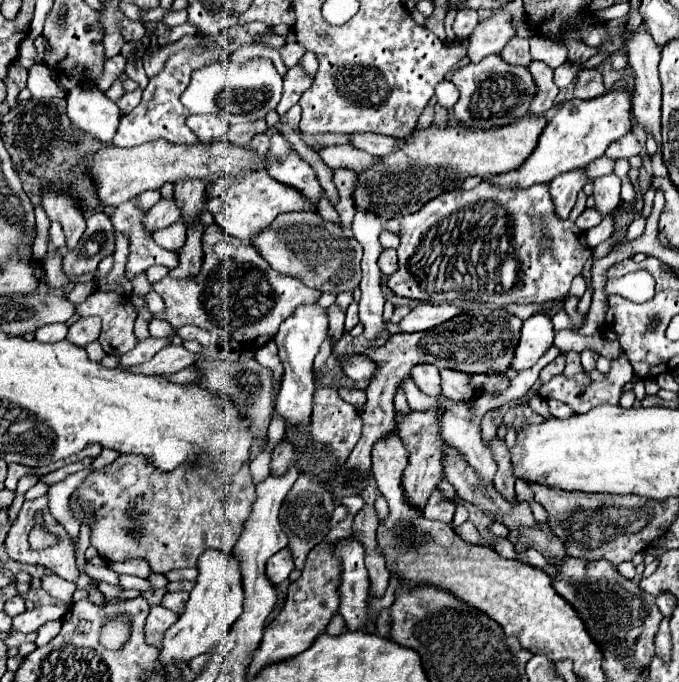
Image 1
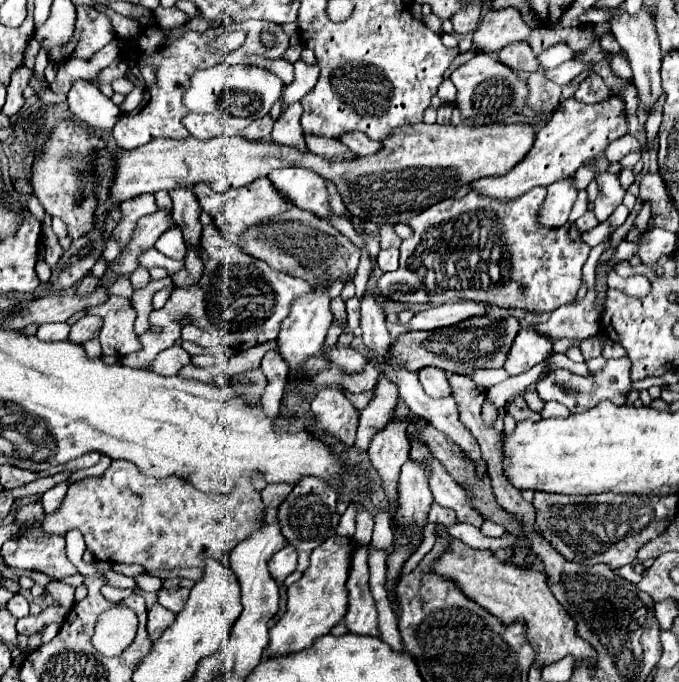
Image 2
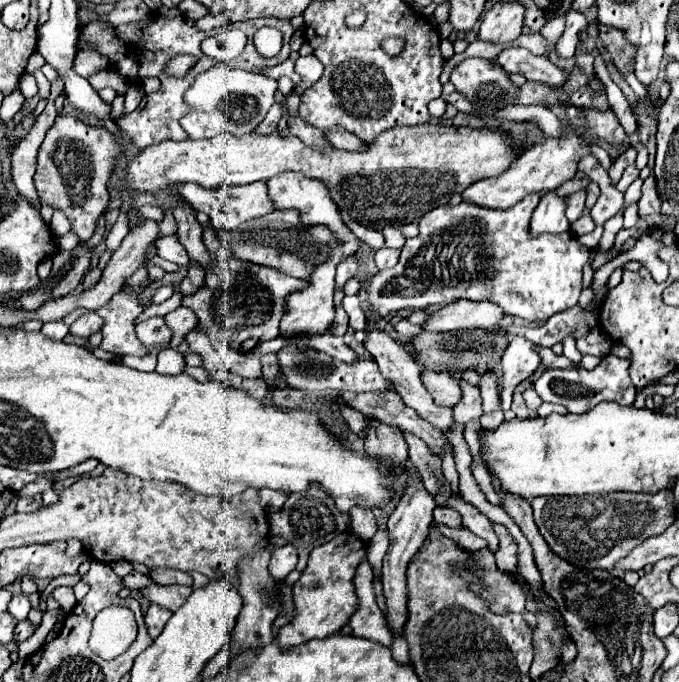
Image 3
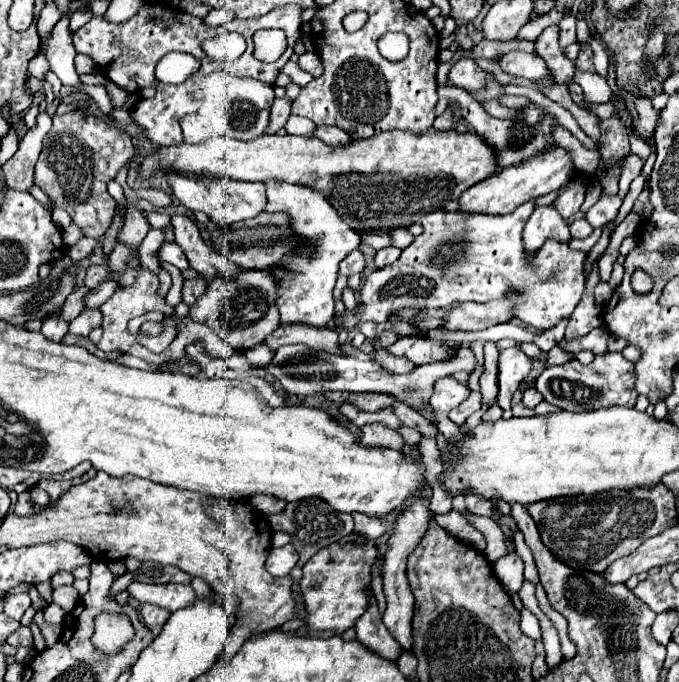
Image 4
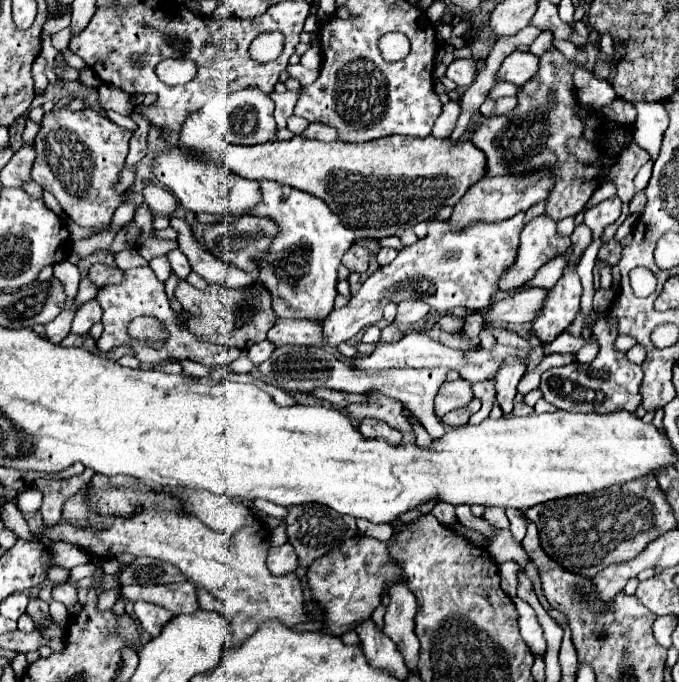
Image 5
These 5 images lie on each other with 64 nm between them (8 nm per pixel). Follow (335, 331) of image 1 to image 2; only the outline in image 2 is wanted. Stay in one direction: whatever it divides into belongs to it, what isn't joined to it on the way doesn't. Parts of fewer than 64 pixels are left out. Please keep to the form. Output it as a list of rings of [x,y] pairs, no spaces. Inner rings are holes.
[[[341,296],[331,301],[330,310],[332,310],[332,314],[334,314],[334,322],[338,322],[338,324],[344,328],[344,326],[346,326],[346,308]]]

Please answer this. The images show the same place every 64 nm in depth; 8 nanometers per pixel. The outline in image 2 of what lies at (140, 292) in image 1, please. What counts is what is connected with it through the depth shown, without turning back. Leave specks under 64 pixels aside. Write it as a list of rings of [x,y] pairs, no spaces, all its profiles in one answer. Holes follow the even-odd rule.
[[[142,267],[137,268],[129,279],[134,290],[144,288],[151,280],[149,271]]]

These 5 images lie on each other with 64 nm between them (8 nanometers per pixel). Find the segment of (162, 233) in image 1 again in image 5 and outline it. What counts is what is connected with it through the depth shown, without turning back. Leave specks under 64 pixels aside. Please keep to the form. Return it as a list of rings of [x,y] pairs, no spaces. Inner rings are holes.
[[[174,248],[174,250],[170,250],[168,254],[166,254],[166,258],[170,260],[170,266],[172,266],[172,270],[182,278],[182,280],[186,280],[186,276],[190,274],[190,264],[188,264],[188,258],[178,250],[178,248]]]

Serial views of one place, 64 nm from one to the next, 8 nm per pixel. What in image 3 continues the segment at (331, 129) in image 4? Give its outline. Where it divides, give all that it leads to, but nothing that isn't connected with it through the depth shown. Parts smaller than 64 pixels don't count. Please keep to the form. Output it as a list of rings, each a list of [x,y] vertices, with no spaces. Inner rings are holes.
[[[336,130],[336,132],[324,132],[326,134],[326,138],[330,140],[330,144],[334,146],[334,148],[340,148],[340,150],[360,150],[360,148],[364,148],[364,140],[360,140],[358,136],[354,136],[352,132],[348,132],[348,130]]]

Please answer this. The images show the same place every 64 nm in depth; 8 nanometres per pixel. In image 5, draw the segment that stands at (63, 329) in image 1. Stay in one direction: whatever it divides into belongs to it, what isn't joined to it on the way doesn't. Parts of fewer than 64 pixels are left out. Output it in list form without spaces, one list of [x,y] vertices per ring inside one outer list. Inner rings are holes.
[[[66,302],[66,306],[64,306],[64,310],[62,310],[62,314],[58,314],[54,320],[50,320],[44,328],[46,328],[46,338],[50,340],[50,342],[56,342],[56,344],[60,344],[62,342],[62,338],[70,332],[70,322],[72,322],[72,312],[70,312],[70,304]]]

